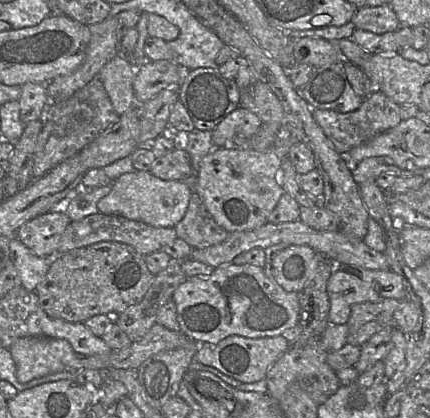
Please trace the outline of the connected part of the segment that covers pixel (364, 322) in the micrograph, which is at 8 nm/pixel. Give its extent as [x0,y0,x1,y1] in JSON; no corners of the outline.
[347,302,383,347]

